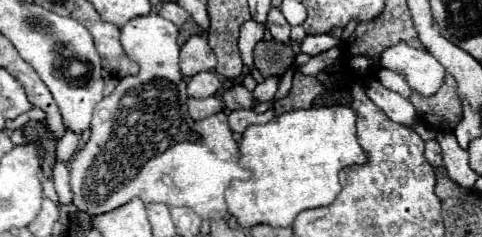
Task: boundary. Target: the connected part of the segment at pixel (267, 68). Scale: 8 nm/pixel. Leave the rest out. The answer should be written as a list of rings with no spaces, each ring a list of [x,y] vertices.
[[[260,40],[254,48],[254,66],[262,72],[264,78],[284,74],[294,60],[292,48],[278,40]]]

